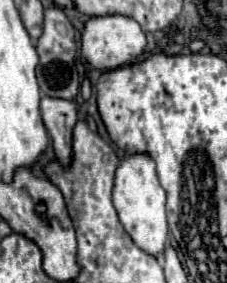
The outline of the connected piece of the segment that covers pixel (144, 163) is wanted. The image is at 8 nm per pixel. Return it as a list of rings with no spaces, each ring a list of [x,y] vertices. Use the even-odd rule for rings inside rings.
[[[146,154],[126,156],[122,164],[116,168],[116,180],[112,190],[112,202],[120,216],[120,222],[134,244],[150,256],[162,256],[168,240],[168,224],[166,224],[166,192],[162,190],[156,166]]]

